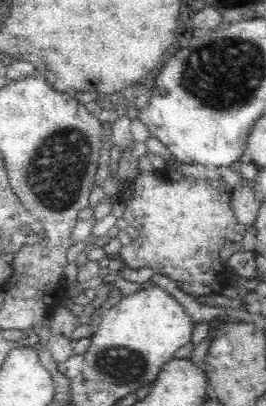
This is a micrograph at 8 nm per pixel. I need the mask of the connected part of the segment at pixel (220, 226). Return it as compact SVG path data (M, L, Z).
M138 170L138 174L124 186L117 197L125 203L123 220L128 226L138 230L141 235L134 238L128 246L118 251L124 265L132 270L149 267L157 274L165 275L172 279L180 290L194 295L222 295L224 286L220 284L224 280L222 264L218 252L227 243L240 243L247 231L246 227L238 223L231 208L231 195L222 177L217 179L205 178L197 180L191 177L181 178L178 182L172 182L165 178L162 171Z

